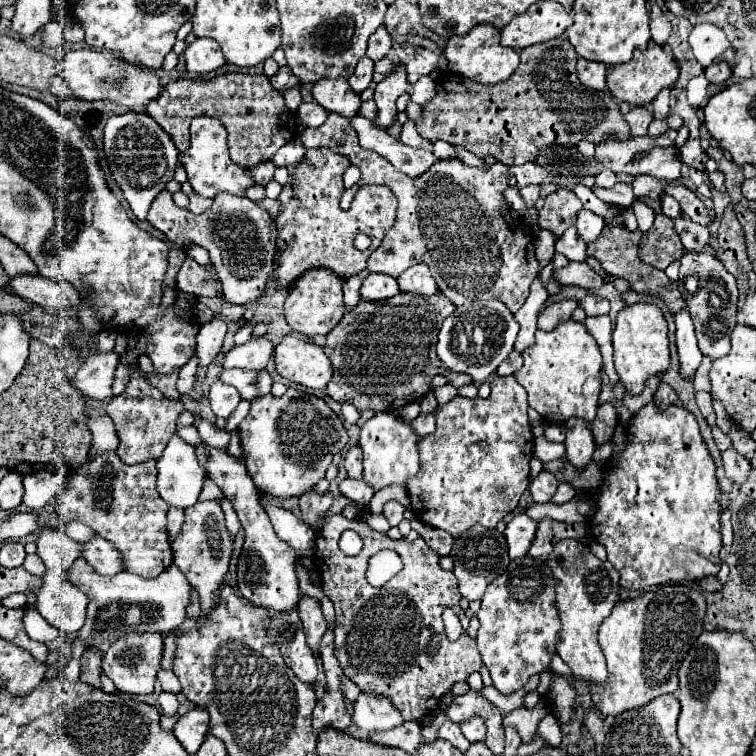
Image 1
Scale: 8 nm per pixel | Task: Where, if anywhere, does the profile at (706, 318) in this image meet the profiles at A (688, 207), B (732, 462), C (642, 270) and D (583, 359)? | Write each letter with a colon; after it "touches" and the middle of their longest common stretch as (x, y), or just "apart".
A: apart
B: apart
C: touches (681, 294)
D: apart

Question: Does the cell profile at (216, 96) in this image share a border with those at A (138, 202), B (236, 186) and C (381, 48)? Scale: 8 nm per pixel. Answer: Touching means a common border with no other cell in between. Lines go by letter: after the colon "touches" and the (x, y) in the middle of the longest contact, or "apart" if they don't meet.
A: touches (163, 129)
B: touches (227, 139)
C: apart

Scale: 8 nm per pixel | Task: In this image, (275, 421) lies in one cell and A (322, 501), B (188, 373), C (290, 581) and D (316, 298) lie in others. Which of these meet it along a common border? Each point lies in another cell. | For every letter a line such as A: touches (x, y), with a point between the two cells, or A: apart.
A: touches (305, 492)
B: apart
C: touches (251, 479)
D: apart

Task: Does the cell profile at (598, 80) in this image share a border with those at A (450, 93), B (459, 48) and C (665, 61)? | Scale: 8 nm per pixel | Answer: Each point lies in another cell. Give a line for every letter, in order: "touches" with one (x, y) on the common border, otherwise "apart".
A: touches (582, 83)
B: apart
C: touches (605, 78)

